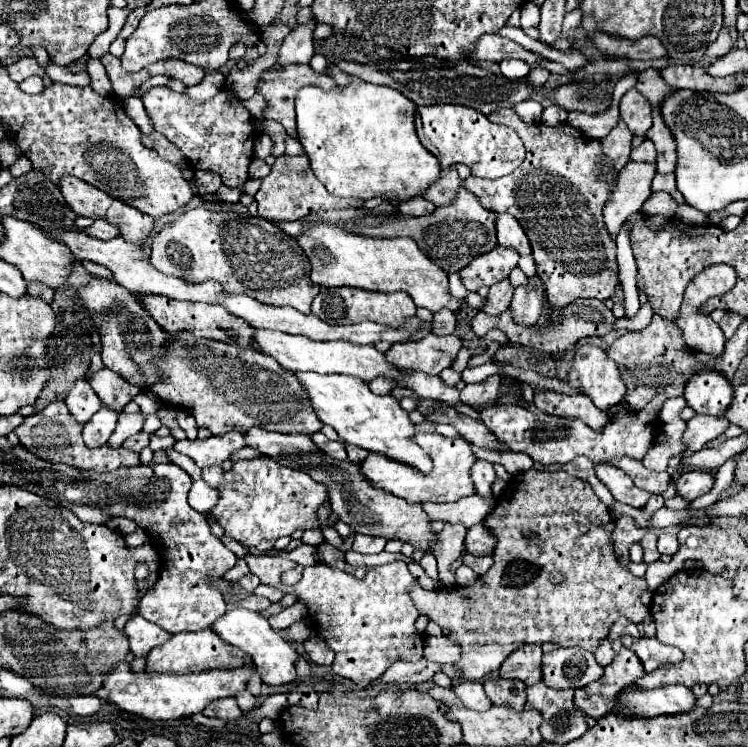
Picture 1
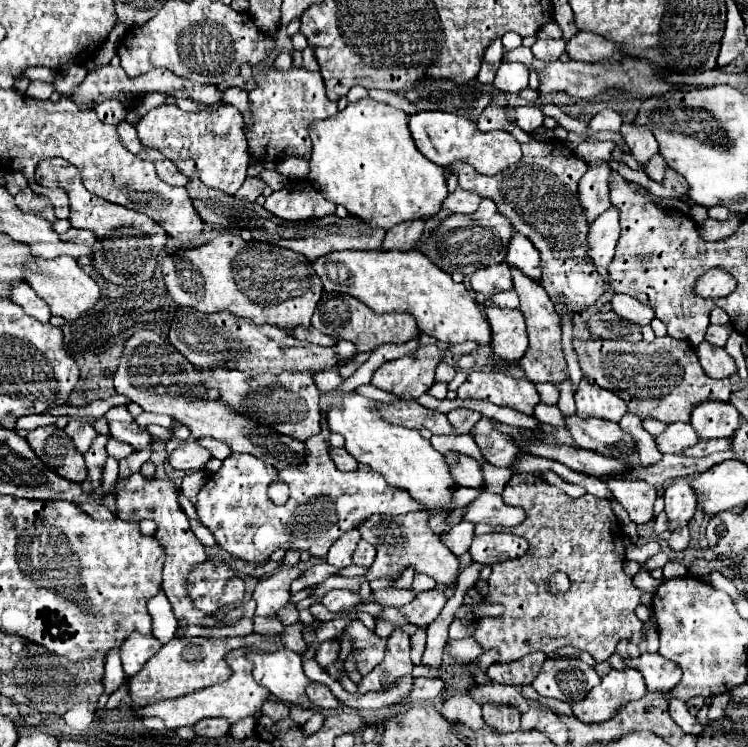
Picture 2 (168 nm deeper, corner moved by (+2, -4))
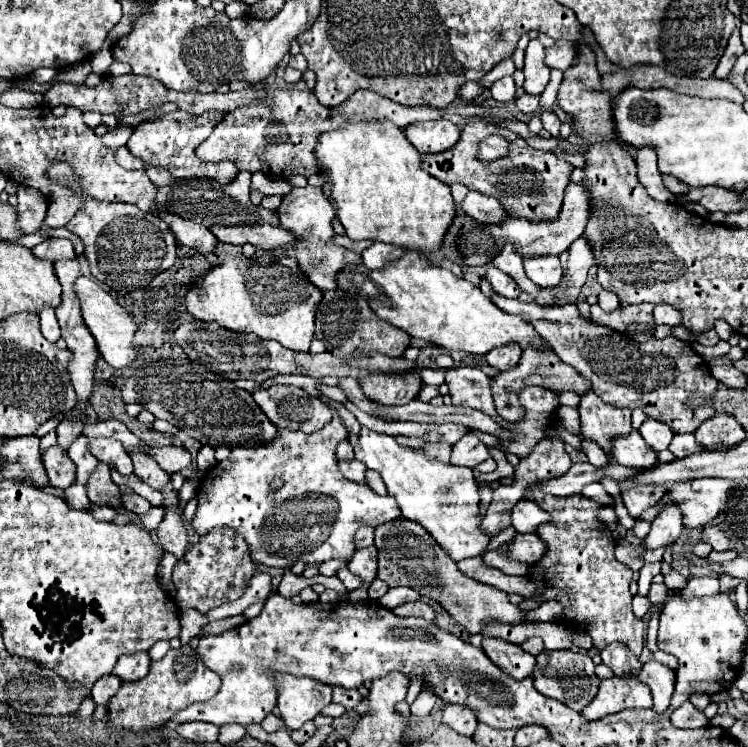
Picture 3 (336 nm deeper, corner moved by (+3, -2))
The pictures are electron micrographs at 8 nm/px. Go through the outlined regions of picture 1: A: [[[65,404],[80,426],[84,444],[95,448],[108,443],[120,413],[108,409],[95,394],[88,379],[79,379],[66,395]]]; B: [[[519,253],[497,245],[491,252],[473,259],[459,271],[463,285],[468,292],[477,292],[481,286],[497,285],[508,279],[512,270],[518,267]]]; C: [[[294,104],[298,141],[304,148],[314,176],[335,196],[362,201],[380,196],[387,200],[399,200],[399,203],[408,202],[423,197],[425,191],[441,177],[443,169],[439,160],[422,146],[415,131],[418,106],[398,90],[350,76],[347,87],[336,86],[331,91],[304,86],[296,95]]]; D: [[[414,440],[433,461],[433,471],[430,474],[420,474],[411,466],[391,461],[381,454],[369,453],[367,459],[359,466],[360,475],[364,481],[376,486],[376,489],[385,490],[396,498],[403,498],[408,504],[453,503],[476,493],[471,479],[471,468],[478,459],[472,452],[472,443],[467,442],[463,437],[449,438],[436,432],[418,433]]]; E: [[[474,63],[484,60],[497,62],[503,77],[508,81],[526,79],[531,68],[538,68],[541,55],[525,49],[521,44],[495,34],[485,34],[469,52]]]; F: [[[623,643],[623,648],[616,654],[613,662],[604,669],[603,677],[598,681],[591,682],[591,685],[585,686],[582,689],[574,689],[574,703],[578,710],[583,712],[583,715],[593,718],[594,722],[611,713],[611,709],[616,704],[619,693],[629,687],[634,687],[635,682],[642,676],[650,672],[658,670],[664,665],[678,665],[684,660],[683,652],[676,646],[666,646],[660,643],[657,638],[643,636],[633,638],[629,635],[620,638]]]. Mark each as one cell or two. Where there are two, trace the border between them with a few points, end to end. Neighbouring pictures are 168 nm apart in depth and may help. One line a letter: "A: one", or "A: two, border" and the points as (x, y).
A: two, border (102, 405), (92, 416), (84, 427)
B: one
C: one
D: one
E: two, border (497, 62), (507, 57), (514, 57), (524, 61), (530, 68)
F: two, border (623, 646), (630, 649), (638, 658), (645, 672)

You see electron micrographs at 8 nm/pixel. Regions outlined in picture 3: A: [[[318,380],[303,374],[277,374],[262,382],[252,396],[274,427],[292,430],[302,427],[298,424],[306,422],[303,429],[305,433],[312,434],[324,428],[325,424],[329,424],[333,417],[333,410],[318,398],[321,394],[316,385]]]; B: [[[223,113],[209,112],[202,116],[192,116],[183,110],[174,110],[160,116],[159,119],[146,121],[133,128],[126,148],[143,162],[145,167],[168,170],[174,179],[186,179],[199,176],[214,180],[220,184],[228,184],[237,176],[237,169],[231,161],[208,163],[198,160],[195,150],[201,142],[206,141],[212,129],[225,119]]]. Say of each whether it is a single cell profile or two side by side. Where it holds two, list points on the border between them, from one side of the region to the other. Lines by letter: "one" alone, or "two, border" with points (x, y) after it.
A: two, border (258, 388), (267, 388), (273, 384), (292, 384), (317, 397)
B: one

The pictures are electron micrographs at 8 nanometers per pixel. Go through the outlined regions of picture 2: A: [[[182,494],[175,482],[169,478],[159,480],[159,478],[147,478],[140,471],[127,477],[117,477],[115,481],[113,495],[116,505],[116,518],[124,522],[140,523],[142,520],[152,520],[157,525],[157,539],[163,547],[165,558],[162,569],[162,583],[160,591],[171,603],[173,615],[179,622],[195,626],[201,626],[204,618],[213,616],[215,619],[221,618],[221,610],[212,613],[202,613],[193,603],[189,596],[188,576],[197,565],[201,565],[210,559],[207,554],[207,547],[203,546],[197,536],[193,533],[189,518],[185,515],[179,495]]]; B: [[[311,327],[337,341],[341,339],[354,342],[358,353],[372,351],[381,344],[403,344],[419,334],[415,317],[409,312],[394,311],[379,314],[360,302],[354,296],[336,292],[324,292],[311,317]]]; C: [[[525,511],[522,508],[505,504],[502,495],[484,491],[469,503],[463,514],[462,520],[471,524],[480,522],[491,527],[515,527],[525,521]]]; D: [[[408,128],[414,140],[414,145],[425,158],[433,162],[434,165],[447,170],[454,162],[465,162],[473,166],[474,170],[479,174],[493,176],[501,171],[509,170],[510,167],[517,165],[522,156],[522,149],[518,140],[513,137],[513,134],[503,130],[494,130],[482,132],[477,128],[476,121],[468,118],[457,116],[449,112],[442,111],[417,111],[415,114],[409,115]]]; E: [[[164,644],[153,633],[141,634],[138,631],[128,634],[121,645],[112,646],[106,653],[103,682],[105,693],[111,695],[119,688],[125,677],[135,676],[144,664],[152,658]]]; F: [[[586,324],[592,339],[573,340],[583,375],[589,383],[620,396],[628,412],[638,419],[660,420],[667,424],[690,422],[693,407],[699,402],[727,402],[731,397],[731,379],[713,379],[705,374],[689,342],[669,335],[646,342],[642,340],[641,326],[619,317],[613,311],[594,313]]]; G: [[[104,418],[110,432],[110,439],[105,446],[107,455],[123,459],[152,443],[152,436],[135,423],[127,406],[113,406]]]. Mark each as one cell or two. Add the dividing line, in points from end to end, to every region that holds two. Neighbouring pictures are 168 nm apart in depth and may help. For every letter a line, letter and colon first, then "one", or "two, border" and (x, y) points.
A: one
B: one
C: one
D: one
E: two, border (120, 645), (121, 667), (126, 676)
F: two, border (593, 337), (628, 341), (641, 340)
G: two, border (110, 437), (112, 436), (126, 442), (134, 450)

